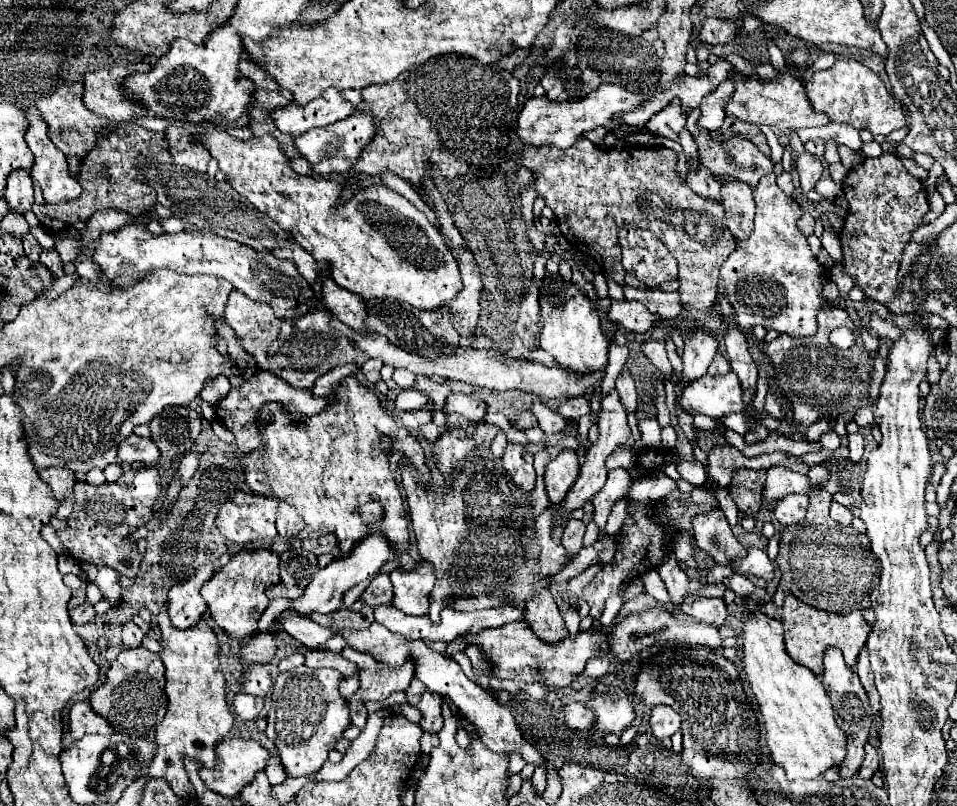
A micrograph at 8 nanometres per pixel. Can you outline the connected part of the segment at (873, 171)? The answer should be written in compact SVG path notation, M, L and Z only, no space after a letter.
M882 152L882 156L866 158L856 170L850 170L842 182L842 190L850 202L840 232L844 272L856 280L858 288L862 288L870 300L888 306L892 314L914 312L914 294L908 290L912 280L904 278L898 288L896 274L912 230L922 226L922 216L928 212L928 198L922 182L904 168L898 156Z

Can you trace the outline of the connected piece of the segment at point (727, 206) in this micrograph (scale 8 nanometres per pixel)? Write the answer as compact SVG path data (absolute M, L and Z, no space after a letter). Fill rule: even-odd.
M744 182L722 184L722 200L728 228L736 240L746 240L754 224L754 196Z

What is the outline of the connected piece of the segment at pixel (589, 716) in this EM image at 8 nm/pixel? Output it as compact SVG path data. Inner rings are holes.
M572 702L572 704L564 706L564 712L566 712L566 724L570 728L584 730L584 728L592 728L592 724L594 724L594 712L580 702Z

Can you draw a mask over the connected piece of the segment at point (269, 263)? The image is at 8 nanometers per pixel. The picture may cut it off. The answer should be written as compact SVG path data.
M128 224L116 232L104 232L96 244L92 258L110 278L110 282L118 286L136 284L152 268L168 268L180 274L212 274L218 278L226 278L250 300L268 304L278 318L284 318L288 310L310 302L310 298L314 296L310 284L298 274L294 262L276 258L274 254L256 252L250 246L242 246L210 232L164 232L154 236L146 226Z

